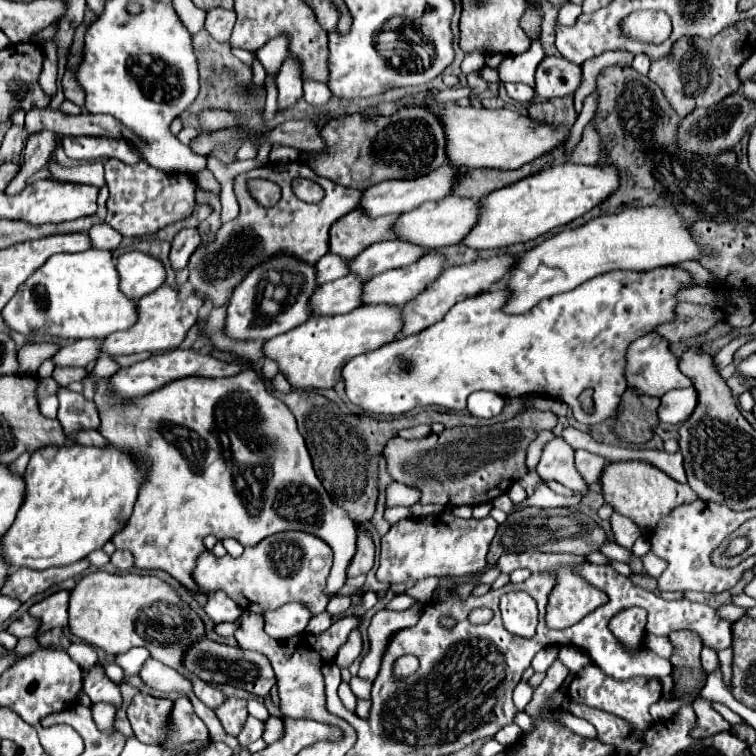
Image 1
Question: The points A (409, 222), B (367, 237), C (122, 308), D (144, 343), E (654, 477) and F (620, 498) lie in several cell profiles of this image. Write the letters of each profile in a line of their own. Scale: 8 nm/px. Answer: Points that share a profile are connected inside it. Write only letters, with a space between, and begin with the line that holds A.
A
B
C
D
E F

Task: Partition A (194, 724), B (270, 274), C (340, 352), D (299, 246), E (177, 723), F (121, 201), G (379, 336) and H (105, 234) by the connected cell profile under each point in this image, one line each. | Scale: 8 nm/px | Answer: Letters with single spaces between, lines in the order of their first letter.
A E
B
C G
D
F
H

